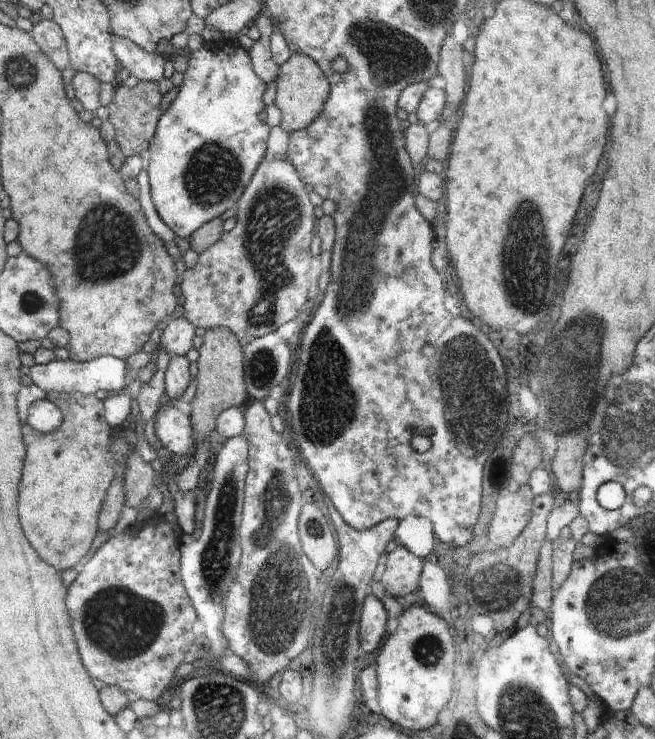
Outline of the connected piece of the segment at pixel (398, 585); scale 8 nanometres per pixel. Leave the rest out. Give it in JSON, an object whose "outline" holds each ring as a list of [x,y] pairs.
{"outline":[[[398,546],[396,550],[389,552],[384,564],[385,571],[380,576],[384,590],[399,600],[414,592],[425,561],[412,554],[406,547]]]}

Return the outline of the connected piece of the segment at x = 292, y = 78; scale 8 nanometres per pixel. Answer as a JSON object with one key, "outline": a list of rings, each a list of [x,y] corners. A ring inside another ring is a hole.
{"outline":[[[292,53],[292,56],[280,66],[279,77],[275,81],[275,105],[281,110],[279,126],[282,130],[290,134],[310,126],[318,118],[328,100],[329,80],[325,72],[309,56]]]}

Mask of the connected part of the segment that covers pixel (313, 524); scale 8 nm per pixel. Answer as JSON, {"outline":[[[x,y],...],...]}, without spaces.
{"outline":[[[304,503],[301,512],[297,529],[304,554],[316,568],[326,570],[339,550],[334,524],[312,503]]]}

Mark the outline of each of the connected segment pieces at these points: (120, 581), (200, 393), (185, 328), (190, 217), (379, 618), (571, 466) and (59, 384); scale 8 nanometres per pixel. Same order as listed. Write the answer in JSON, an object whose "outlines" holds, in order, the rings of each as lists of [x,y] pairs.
{"outlines":[[[[161,518],[148,526],[135,524],[120,536],[110,537],[67,587],[65,602],[86,670],[92,679],[98,678],[104,684],[124,691],[129,706],[138,699],[159,701],[197,638],[192,631],[197,612],[183,585],[177,540],[170,526]]],[[[229,328],[207,329],[199,348],[197,365],[199,368],[197,390],[190,403],[189,416],[193,426],[193,437],[196,442],[199,442],[210,435],[210,431],[217,428],[216,419],[223,410],[230,407],[240,408],[240,405],[249,397],[245,385],[243,349],[236,335]]],[[[177,315],[176,320],[172,320],[164,328],[158,343],[158,350],[165,349],[170,358],[186,356],[188,350],[192,348],[194,330],[196,327],[191,322],[188,322],[182,315]]],[[[224,41],[219,43],[216,44],[216,48],[206,48],[206,46],[203,46],[200,50],[191,52],[190,57],[187,58],[188,67],[183,73],[184,79],[183,83],[179,86],[180,91],[176,99],[157,122],[155,135],[147,152],[149,164],[146,169],[149,174],[152,204],[154,204],[154,208],[156,208],[156,212],[162,219],[162,222],[167,224],[174,234],[184,238],[188,238],[195,230],[198,230],[212,219],[220,217],[228,208],[232,208],[238,202],[238,198],[244,194],[244,188],[246,188],[246,184],[250,182],[252,175],[256,172],[260,161],[268,155],[266,143],[269,137],[269,125],[260,120],[260,112],[266,108],[262,101],[262,96],[266,92],[267,84],[260,80],[260,77],[254,72],[248,51],[240,47],[239,44]]],[[[369,592],[363,600],[359,626],[359,645],[363,654],[370,654],[386,636],[388,613],[382,602]]],[[[568,432],[558,440],[558,450],[550,466],[556,476],[557,488],[563,490],[571,496],[578,492],[583,481],[583,456],[587,440],[584,434],[578,432]]],[[[106,355],[88,362],[78,362],[69,358],[65,361],[54,359],[45,365],[35,364],[30,367],[29,376],[32,378],[34,385],[45,393],[56,391],[59,393],[94,395],[97,390],[116,393],[120,391],[128,392],[128,385],[126,384],[127,369],[128,366],[125,361],[112,355]]]]}

